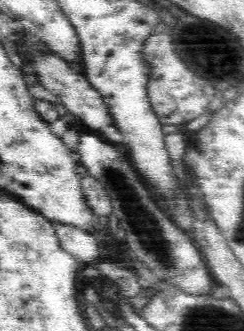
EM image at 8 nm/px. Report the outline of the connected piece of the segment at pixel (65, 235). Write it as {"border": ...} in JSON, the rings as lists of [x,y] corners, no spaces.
{"border":[[[55,224],[56,237],[61,248],[76,258],[80,264],[95,264],[99,260],[99,246],[92,233],[68,224]]]}

